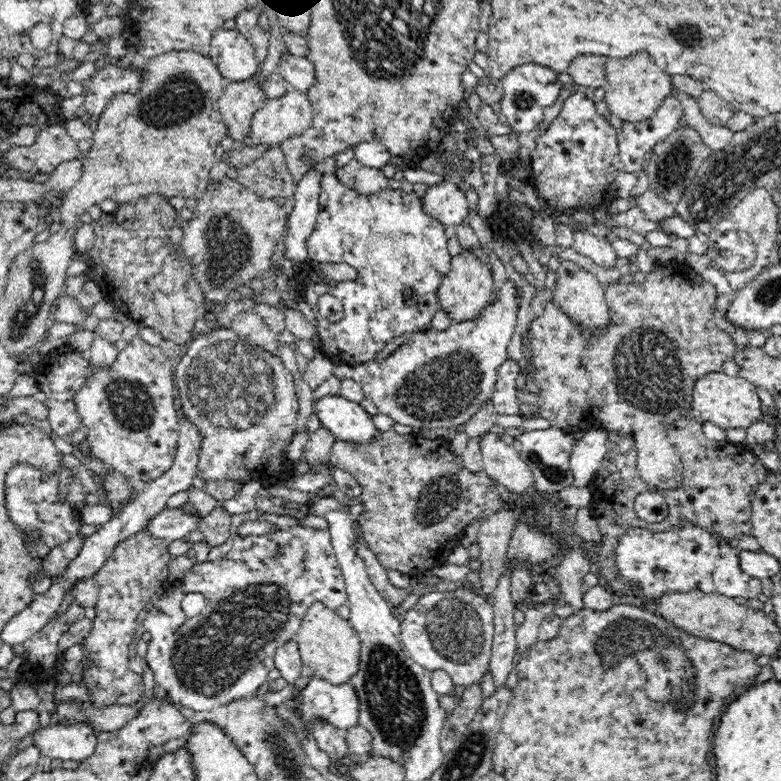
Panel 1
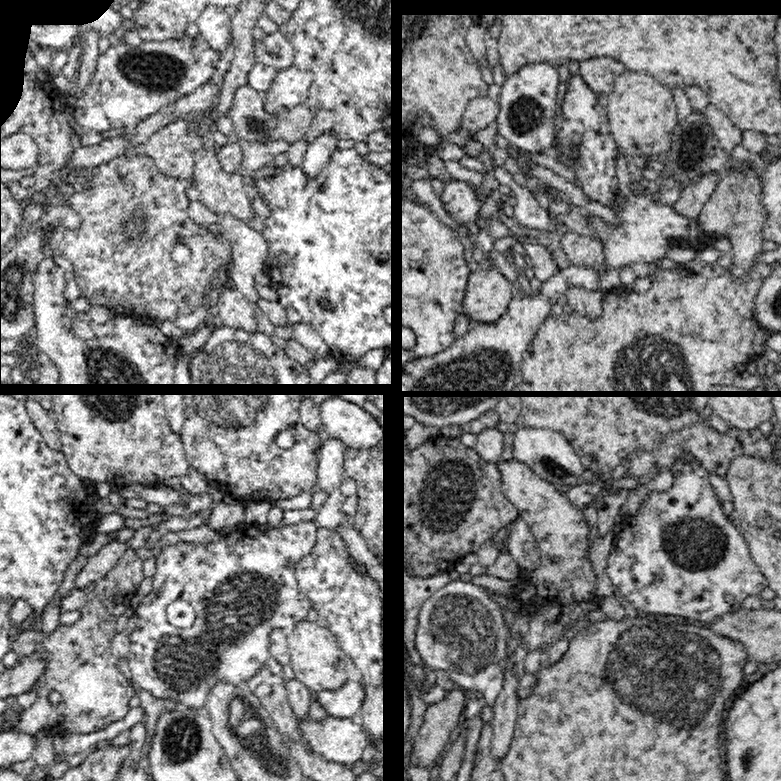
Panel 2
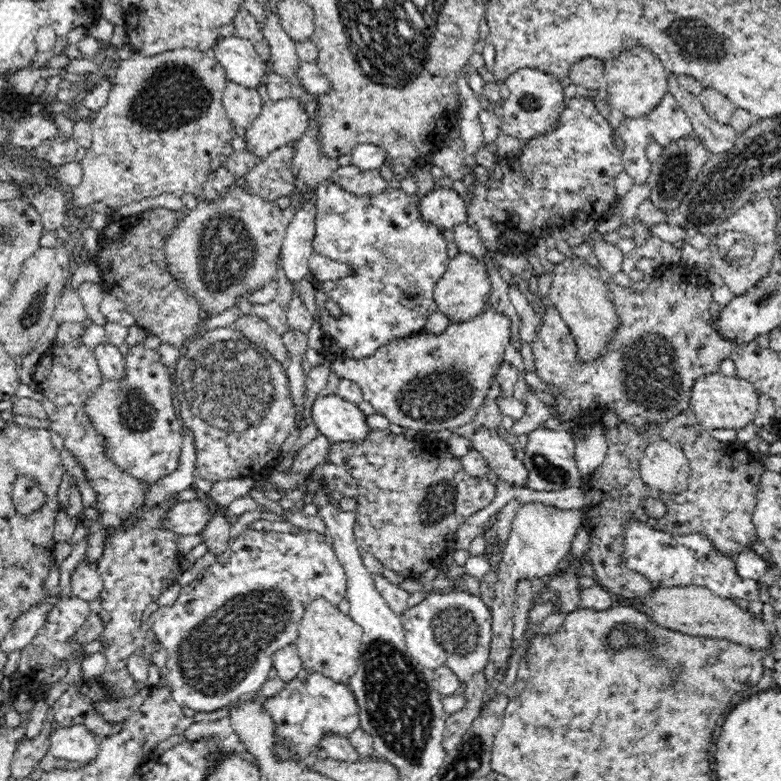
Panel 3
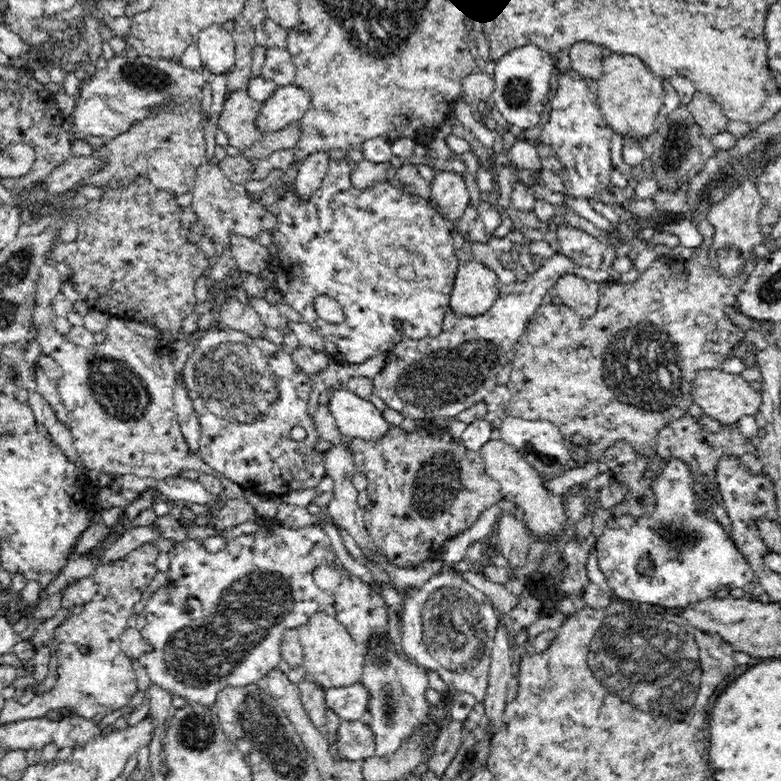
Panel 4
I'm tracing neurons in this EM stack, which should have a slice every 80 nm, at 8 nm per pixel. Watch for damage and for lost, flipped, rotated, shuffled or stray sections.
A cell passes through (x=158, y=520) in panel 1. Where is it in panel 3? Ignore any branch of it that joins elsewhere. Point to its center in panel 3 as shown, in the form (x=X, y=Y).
(x=187, y=518)

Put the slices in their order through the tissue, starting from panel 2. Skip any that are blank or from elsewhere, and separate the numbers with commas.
2, 4, 1, 3

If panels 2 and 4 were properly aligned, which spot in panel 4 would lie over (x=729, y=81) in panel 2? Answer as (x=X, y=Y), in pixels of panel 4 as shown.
(x=713, y=70)

